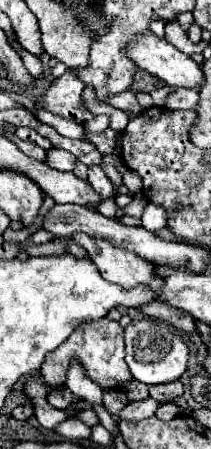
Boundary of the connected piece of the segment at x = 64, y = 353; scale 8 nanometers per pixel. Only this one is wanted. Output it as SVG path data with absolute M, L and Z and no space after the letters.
M106 316L100 320L94 320L94 322L82 324L80 328L76 328L70 334L70 338L66 342L60 344L60 348L48 352L48 356L40 368L44 384L48 388L62 388L72 360L80 362L82 368L86 370L86 376L102 388L122 390L122 386L126 386L132 380L132 374L124 362L124 330L118 322L114 322Z

